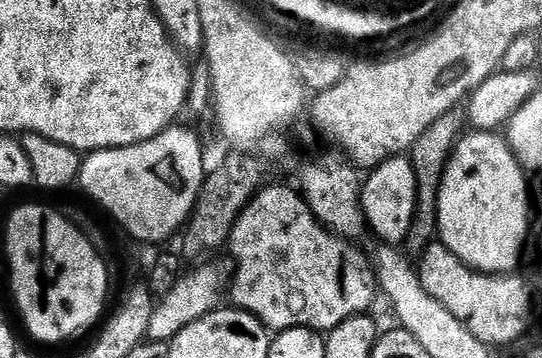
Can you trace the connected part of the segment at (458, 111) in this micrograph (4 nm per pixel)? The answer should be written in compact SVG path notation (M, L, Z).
M457 105L443 114L443 117L437 118L410 149L409 156L417 184L417 211L405 246L415 251L415 254L425 251L436 235L438 191L441 188L442 174L455 145L464 136L469 125L468 109L464 105Z

